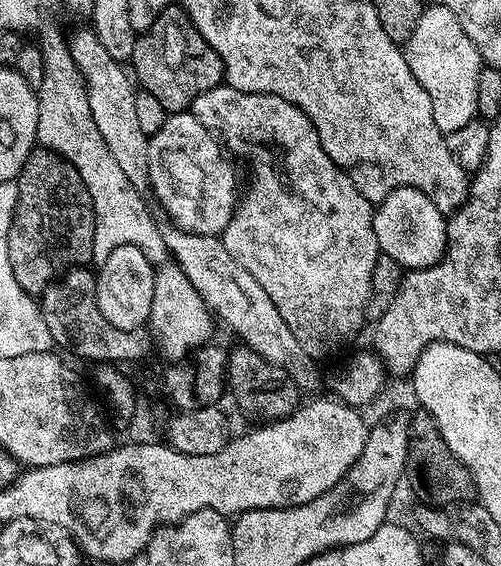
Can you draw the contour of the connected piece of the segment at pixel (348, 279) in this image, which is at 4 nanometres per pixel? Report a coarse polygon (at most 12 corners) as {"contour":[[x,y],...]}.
{"contour":[[279,95],[191,111],[253,164],[220,236],[305,354],[367,321],[368,201]]}

